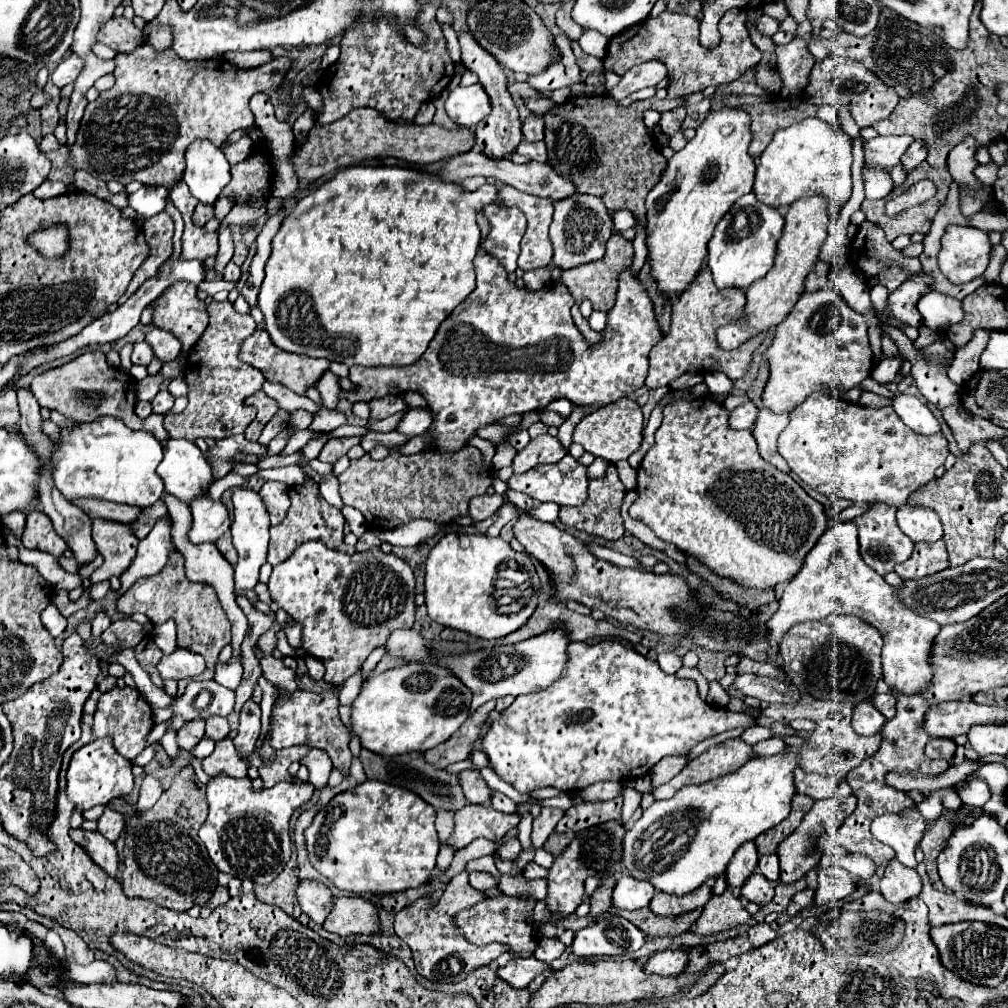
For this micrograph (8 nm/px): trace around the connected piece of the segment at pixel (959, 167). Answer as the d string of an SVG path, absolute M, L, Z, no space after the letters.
M966 138L966 142L960 142L958 146L954 146L948 154L948 170L954 178L954 182L966 184L970 188L984 188L972 174L972 170L978 166L978 162L974 160L974 152L976 152L976 146L974 146L974 142L970 142L970 138Z

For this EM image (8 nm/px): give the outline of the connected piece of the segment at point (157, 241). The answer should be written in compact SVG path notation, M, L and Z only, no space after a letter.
M162 212L160 216L152 216L146 220L146 226L142 226L144 234L146 234L146 242L150 246L150 256L146 258L146 262L140 266L140 270L134 274L126 294L116 302L118 306L124 304L140 286L146 278L156 276L158 268L162 262L166 262L172 254L172 236L174 236L174 220L168 212Z

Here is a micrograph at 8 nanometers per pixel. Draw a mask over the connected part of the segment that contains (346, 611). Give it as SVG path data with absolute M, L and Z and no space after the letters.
M320 540L298 546L290 560L274 566L270 576L270 596L278 608L286 610L304 626L304 650L318 658L324 668L324 682L340 686L346 678L356 674L368 654L386 644L386 638L398 628L412 628L414 624L414 572L394 554L384 554L374 548L368 552L346 554L326 548Z

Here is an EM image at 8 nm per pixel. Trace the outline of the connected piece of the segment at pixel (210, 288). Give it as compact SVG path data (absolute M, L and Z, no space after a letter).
M218 280L218 281L206 281L202 282L202 284L198 284L198 288L200 290L206 290L210 296L214 294L214 292L218 292L218 290L227 290L230 291L234 288L236 288L238 282L232 283L232 282L227 282L224 280Z

